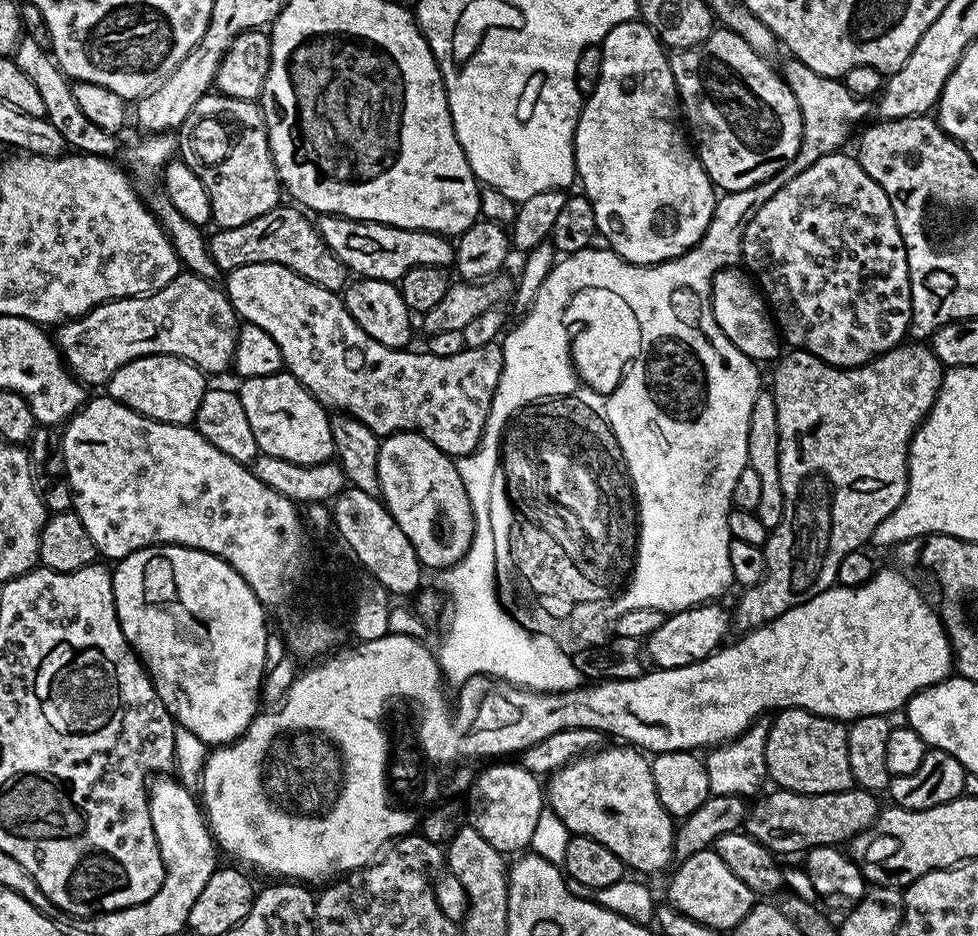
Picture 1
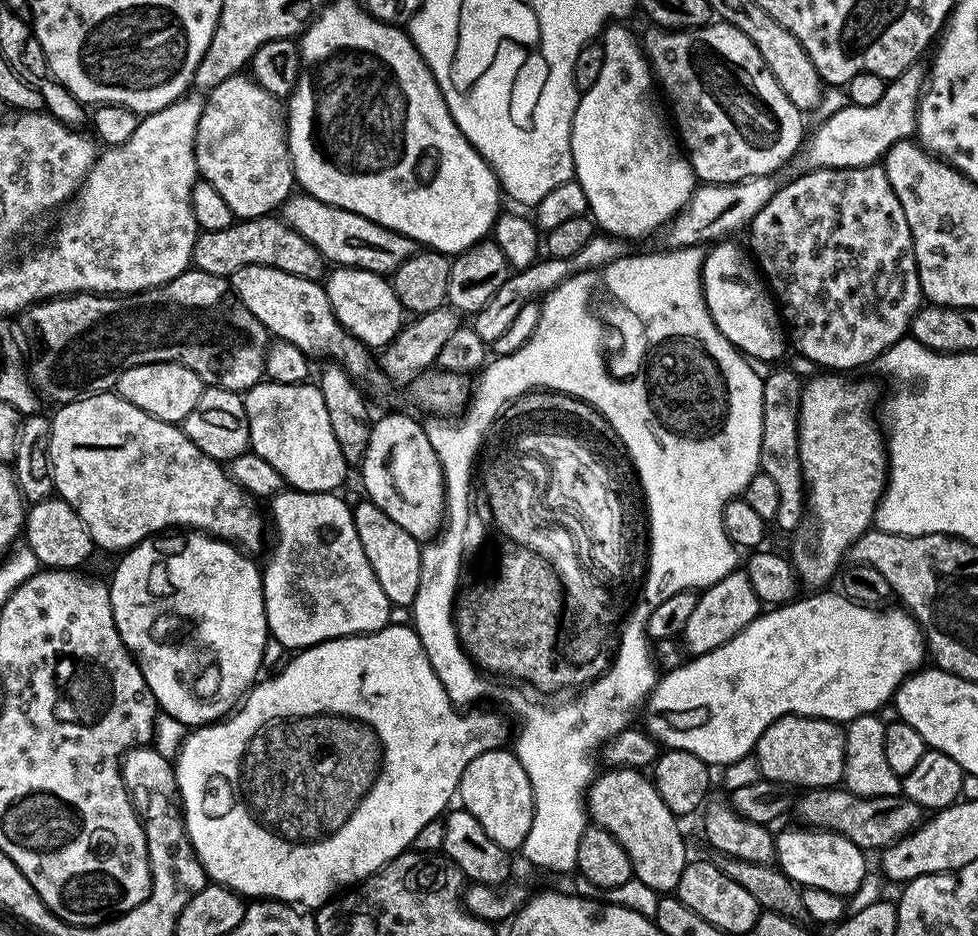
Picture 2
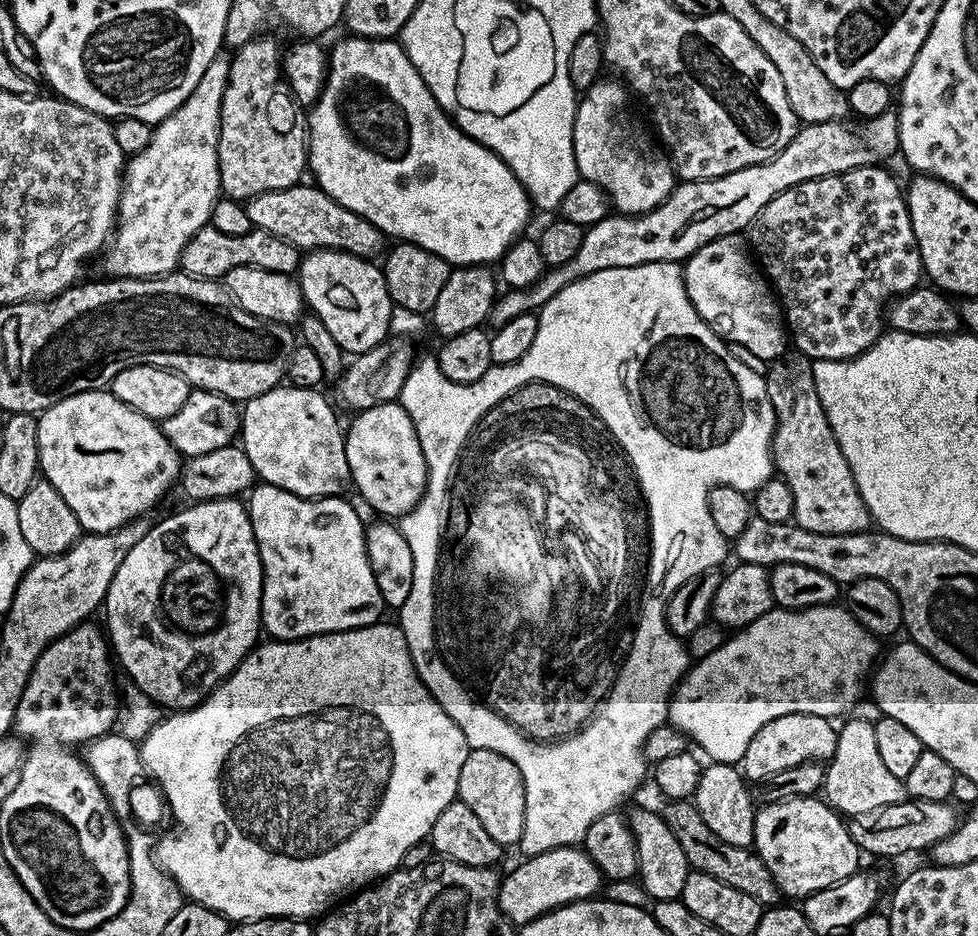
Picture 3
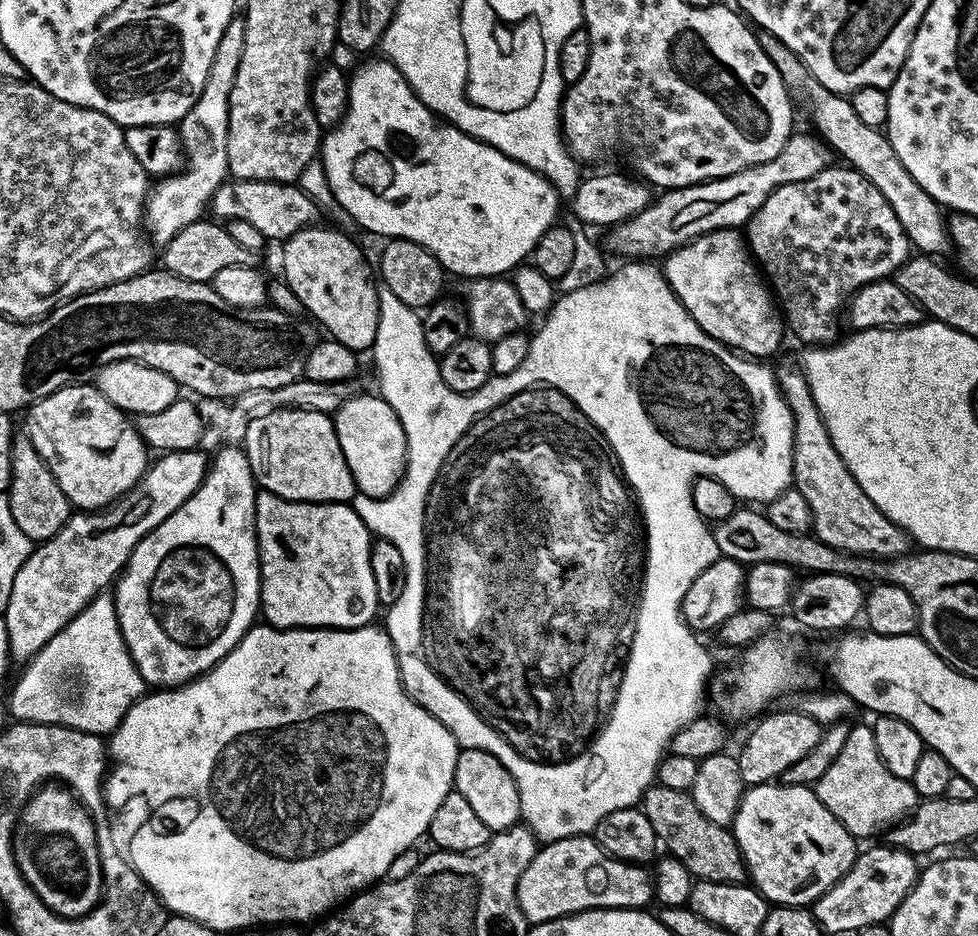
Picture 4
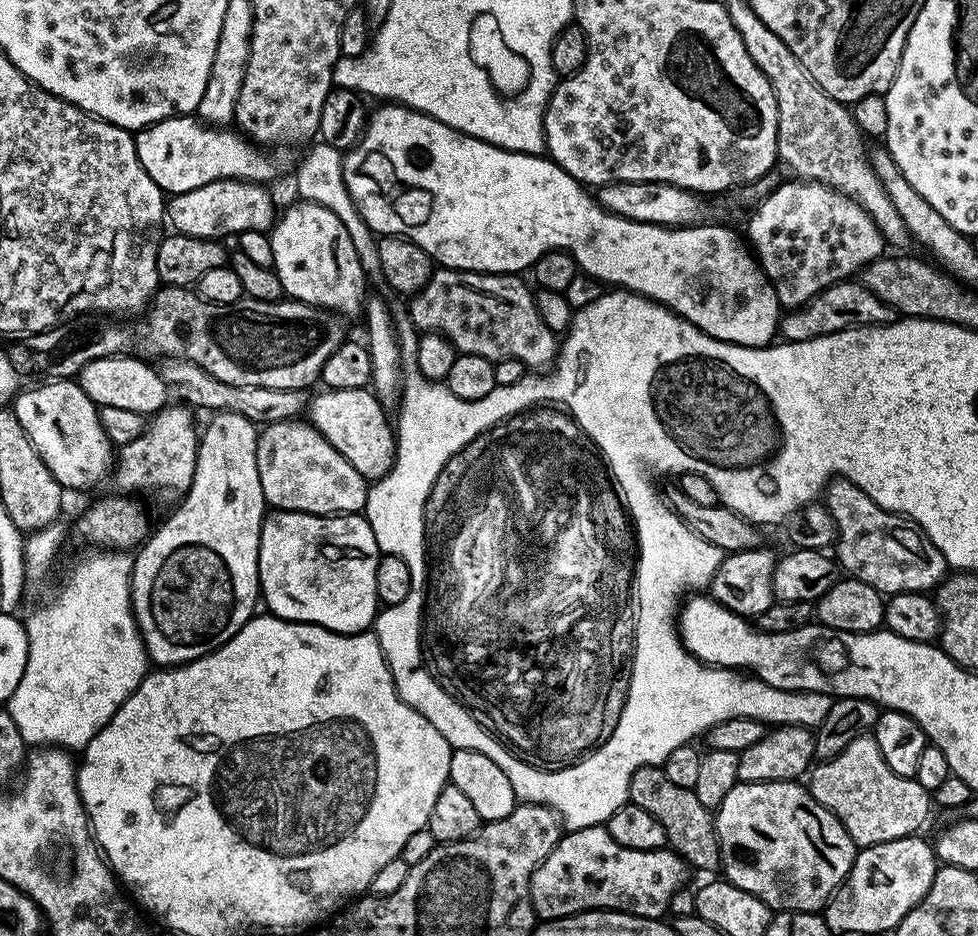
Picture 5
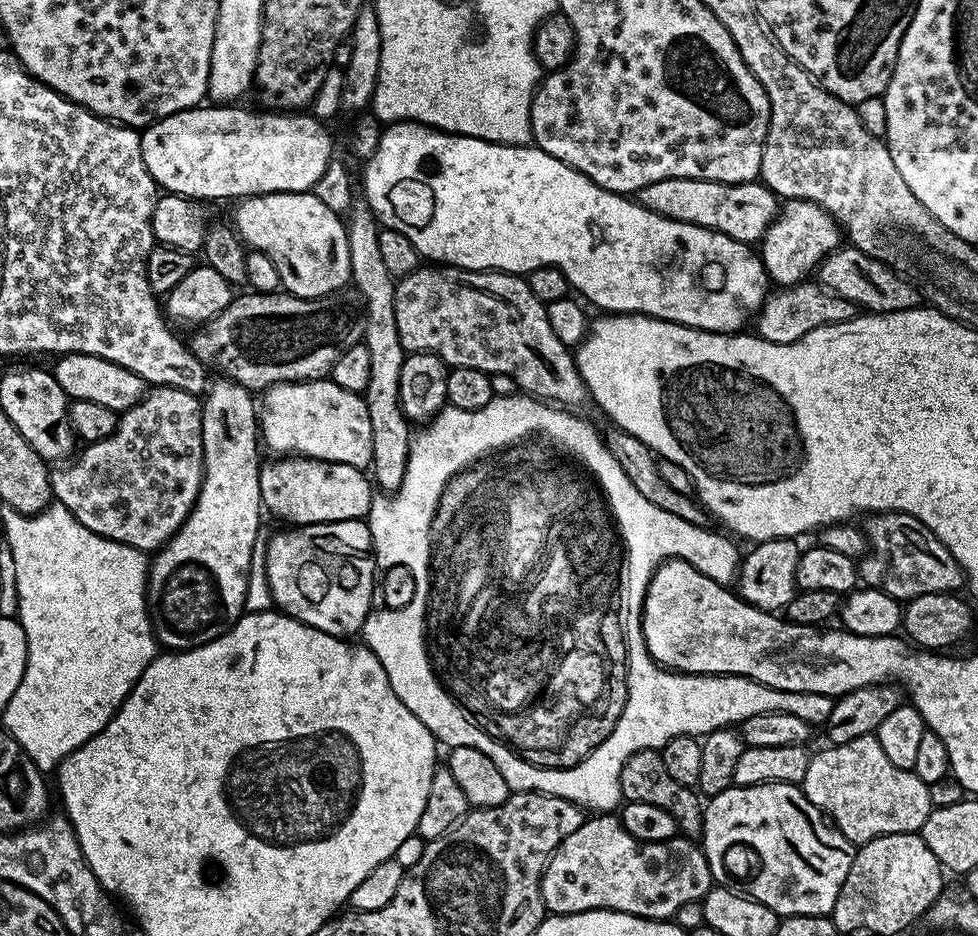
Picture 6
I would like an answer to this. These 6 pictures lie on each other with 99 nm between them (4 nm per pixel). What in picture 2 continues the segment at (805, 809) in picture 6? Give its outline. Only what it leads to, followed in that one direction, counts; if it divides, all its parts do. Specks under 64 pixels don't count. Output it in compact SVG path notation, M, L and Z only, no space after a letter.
M807 826L795 827L775 837L775 863L780 871L801 889L826 890L841 898L848 898L851 892L858 891L864 880L865 853L861 848L837 832Z

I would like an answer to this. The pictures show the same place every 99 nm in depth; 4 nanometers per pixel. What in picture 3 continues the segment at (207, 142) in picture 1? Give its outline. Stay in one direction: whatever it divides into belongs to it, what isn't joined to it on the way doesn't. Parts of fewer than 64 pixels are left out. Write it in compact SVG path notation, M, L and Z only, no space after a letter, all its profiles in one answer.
M264 39L251 40L235 49L220 107L220 190L227 199L239 202L301 183L300 175L305 175L308 162L308 129L282 75L282 48Z

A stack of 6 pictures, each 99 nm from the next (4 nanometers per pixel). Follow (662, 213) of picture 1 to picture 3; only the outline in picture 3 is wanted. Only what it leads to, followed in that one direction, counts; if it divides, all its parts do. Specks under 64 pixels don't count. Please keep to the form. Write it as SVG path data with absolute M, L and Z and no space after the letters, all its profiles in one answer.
M601 79L579 97L574 118L574 158L585 180L594 182L608 195L611 207L617 213L626 216L641 216L644 212L654 210L668 197L678 183L678 177L669 161L663 155L651 156L643 152L644 144L638 133L628 121L628 96L630 92L619 79Z

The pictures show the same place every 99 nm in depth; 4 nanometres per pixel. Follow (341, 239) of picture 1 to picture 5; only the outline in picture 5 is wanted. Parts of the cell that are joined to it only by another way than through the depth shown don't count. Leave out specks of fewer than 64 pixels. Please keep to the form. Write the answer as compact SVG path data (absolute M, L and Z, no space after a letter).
M215 180L198 190L175 193L166 204L166 220L173 233L203 240L219 241L220 236L236 238L242 232L267 233L278 216L269 189L251 180Z

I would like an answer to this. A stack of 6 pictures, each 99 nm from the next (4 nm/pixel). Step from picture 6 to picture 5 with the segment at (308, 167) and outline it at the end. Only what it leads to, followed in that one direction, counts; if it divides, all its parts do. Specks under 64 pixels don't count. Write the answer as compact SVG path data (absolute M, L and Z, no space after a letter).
M192 114L167 116L157 124L149 124L135 133L138 162L154 178L154 182L165 194L198 190L198 186L206 186L206 182L215 180L251 180L254 184L267 185L280 172L280 164L271 156L271 151L253 142L247 135L228 126L213 126Z

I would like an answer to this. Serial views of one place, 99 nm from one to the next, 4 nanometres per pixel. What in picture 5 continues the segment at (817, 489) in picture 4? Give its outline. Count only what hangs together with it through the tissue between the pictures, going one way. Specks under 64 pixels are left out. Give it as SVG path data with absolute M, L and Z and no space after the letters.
M843 478L829 480L822 493L822 503L836 527L835 559L851 579L866 582L889 597L899 592L927 593L949 575L942 550L930 542L916 521L880 508L878 502L870 499L856 484Z

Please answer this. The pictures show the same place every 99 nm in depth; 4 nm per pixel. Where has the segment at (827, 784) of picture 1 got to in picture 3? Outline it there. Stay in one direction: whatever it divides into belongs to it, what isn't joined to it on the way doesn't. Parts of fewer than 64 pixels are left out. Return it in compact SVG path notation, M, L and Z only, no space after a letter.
M786 714L782 718L774 718L774 722L766 722L766 726L762 726L762 730L750 738L750 746L746 746L742 761L745 780L767 782L774 774L778 774L778 770L790 770L790 766L811 760L831 760L836 749L837 731L837 725L829 717L818 714Z

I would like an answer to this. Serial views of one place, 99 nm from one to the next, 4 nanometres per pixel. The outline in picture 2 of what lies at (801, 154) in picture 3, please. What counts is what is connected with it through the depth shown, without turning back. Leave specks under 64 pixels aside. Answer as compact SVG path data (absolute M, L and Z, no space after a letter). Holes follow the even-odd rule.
M917 62L900 76L888 81L886 94L874 106L854 106L845 103L842 110L827 117L816 133L809 135L802 157L809 169L814 168L861 168L877 163L887 152L903 140L916 136L916 115L920 98L926 87L926 68ZM755 176L749 180L739 180L736 184L701 183L693 192L684 211L663 229L662 237L669 249L694 248L709 242L726 238L730 232L743 226L751 225L752 220L770 202L776 193L778 184L772 176ZM594 234L590 238L590 242L586 242L586 246L582 246L582 250L578 250L578 254L572 255L571 258L548 256L537 259L536 263L529 268L522 268L509 274L506 282L502 282L502 286L494 294L494 298L490 298L490 302L486 306L482 306L482 310L474 313L470 320L470 326L474 330L474 334L478 334L478 338L482 338L484 344L491 346L501 334L506 334L510 322L514 322L514 317L521 312L522 306L526 306L526 302L540 300L548 292L554 291L563 280L568 280L580 272L604 268L616 260L621 260L625 254L626 244L620 237Z

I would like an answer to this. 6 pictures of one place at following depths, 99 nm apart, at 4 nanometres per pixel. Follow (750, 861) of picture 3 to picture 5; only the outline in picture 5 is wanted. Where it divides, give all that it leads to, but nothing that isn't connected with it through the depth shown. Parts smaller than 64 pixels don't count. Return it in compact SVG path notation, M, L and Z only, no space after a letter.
M651 764L634 770L630 778L628 799L634 806L654 814L666 830L668 847L677 852L687 862L689 869L701 868L704 872L720 868L720 846L716 843L716 822L713 813L702 802L698 802L695 791L683 788L666 778L663 767Z

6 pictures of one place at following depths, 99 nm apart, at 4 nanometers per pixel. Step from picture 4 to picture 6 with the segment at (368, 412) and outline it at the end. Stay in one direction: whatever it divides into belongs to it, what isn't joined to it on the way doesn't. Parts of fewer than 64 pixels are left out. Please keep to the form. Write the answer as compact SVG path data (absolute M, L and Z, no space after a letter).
M330 378L274 384L258 404L258 436L272 454L309 456L364 470L372 462L370 414L359 392L342 390Z

